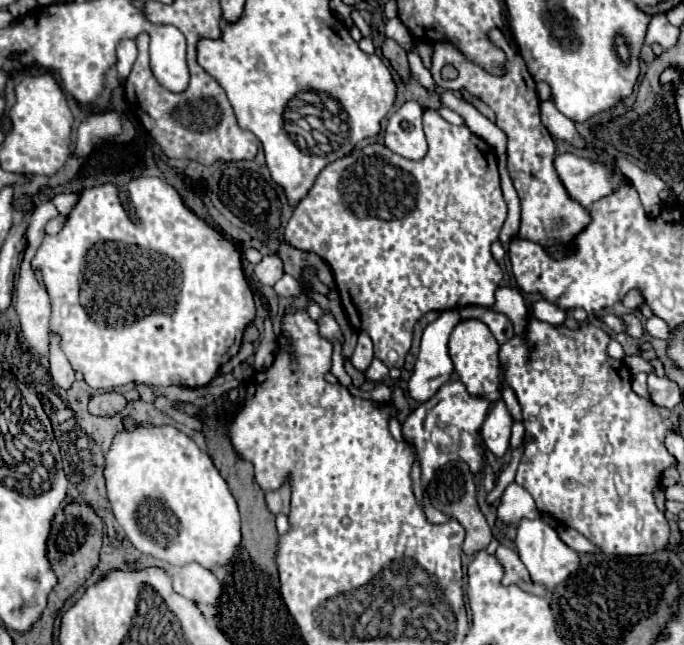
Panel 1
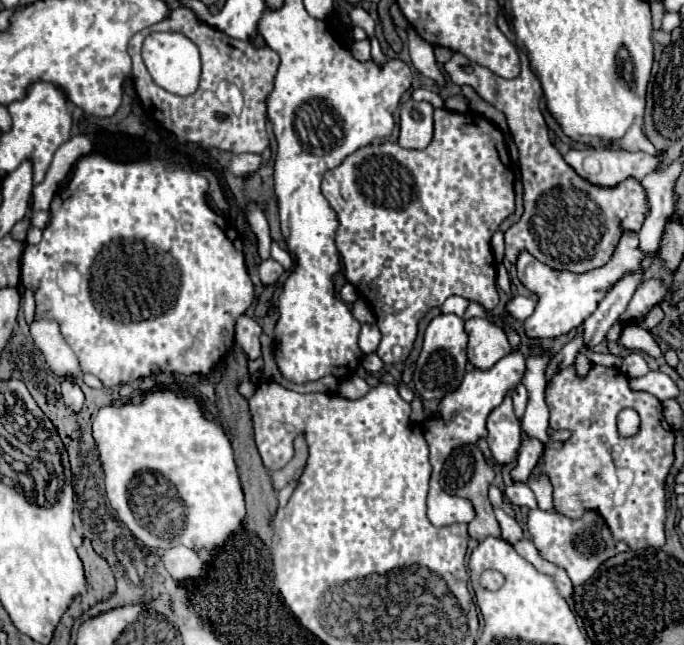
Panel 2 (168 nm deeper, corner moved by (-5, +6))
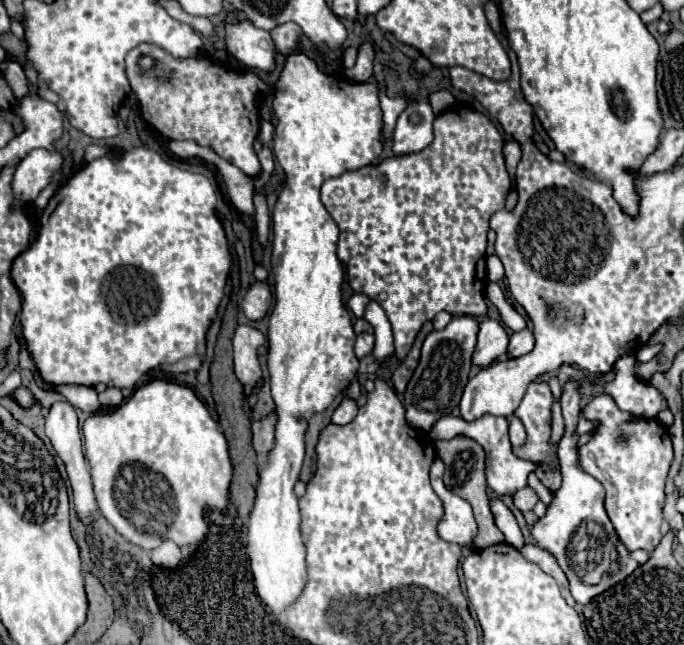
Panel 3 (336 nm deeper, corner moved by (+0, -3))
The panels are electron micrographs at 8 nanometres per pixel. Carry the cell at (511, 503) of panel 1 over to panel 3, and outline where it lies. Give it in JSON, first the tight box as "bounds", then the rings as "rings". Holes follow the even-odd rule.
{"bounds":[508,415,526,447],"rings":[[[512,415],[508,421],[510,421],[510,443],[512,443],[512,447],[518,447],[524,443],[524,437],[526,437],[524,425],[516,415]]]}

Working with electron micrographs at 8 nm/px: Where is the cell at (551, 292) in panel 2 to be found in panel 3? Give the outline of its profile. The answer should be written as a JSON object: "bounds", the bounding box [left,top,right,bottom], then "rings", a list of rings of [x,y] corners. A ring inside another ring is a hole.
{"bounds":[508,329,534,359],"rings":[[[524,329],[524,331],[518,331],[510,337],[510,343],[508,343],[508,357],[514,359],[514,357],[522,357],[526,353],[532,351],[532,345],[534,345],[534,335],[530,329]]]}

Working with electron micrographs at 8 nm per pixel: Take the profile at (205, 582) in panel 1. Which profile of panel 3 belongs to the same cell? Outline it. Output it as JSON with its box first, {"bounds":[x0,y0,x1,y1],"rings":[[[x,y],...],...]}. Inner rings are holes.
{"bounds":[150,539,182,567],"rings":[[[164,539],[160,547],[152,549],[150,551],[150,559],[154,565],[160,565],[160,567],[178,567],[182,563],[182,555],[180,555],[180,547],[170,541],[170,539]]]}

